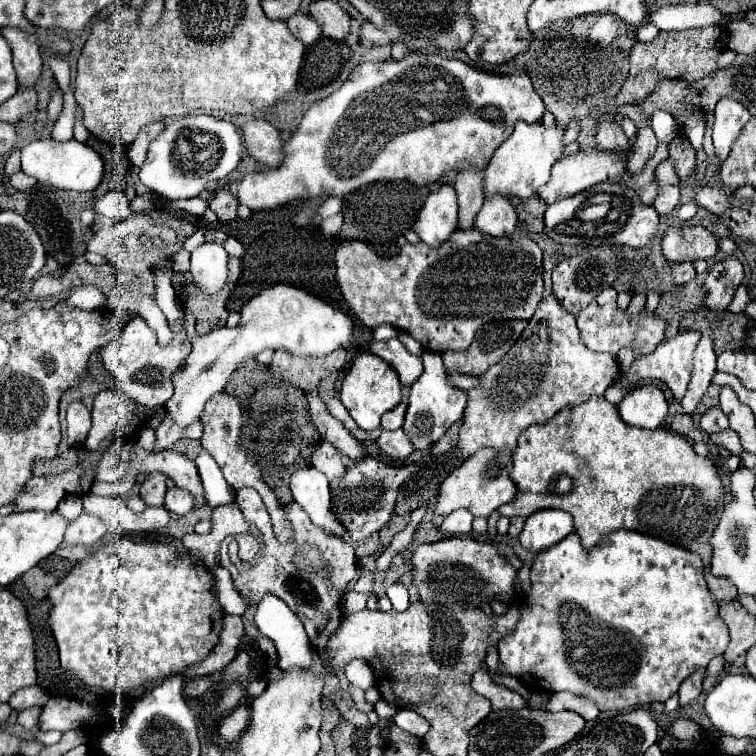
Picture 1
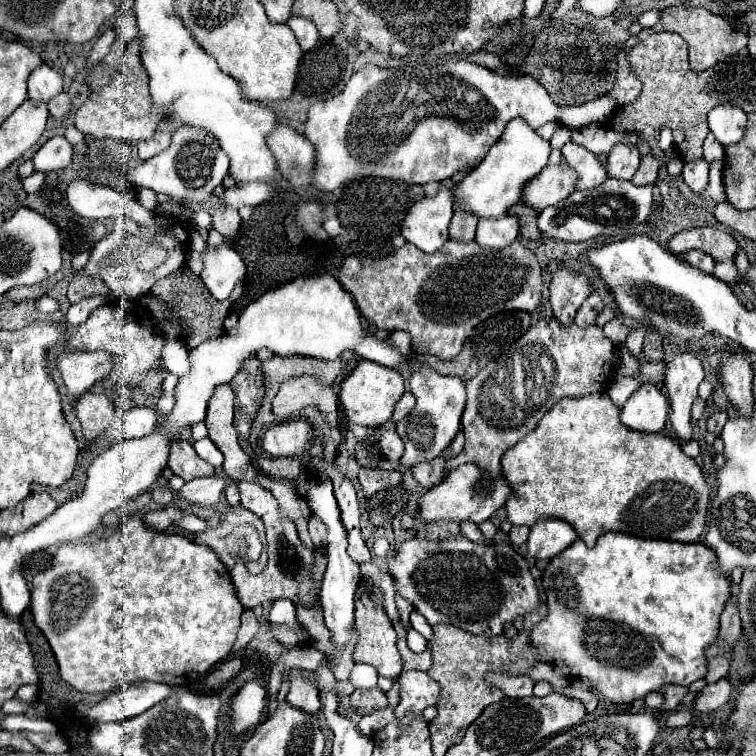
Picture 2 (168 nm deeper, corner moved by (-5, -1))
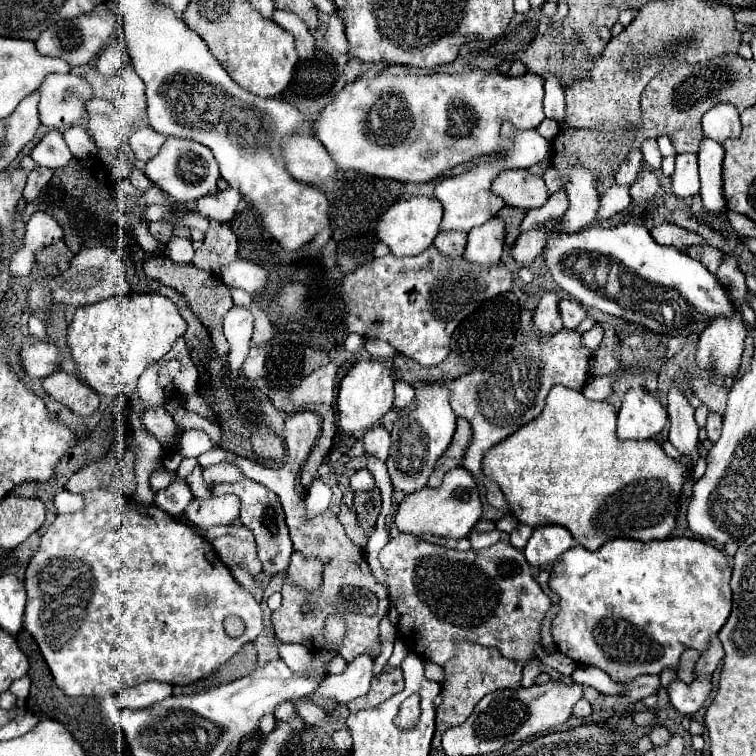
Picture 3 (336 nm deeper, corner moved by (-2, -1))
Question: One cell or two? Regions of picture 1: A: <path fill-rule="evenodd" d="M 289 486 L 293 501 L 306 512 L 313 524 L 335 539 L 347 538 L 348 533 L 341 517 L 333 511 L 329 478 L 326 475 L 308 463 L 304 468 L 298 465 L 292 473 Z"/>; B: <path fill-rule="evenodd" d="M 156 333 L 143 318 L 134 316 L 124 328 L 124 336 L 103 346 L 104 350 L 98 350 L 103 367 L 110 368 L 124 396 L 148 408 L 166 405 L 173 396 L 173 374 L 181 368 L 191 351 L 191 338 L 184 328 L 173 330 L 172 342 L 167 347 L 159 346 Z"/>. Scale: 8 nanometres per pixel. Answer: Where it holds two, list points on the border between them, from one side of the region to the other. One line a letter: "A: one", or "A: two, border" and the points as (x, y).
A: one
B: one

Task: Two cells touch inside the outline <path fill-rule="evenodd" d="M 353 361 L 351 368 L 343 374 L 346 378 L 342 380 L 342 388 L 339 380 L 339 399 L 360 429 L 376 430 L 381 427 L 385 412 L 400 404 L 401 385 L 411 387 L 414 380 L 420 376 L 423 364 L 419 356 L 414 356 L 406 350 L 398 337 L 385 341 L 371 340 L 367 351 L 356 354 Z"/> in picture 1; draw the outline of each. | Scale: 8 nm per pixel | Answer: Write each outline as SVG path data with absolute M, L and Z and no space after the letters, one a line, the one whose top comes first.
M398 337L385 341L373 339L367 351L390 364L398 373L401 385L411 387L423 370L421 358L410 354Z
M368 351L356 354L351 368L343 374L344 380L339 380L337 388L339 399L346 407L350 417L356 421L357 426L365 431L376 430L381 427L381 419L385 412L396 408L401 400L401 383L398 373L393 370L390 364Z

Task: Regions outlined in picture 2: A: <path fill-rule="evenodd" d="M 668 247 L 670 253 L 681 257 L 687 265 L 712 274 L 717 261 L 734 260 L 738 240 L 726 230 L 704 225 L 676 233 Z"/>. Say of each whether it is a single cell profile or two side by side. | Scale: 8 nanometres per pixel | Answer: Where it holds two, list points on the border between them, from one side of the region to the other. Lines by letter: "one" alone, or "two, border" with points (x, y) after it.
A: two, border (681, 257), (687, 251), (695, 249), (706, 252), (715, 262)

